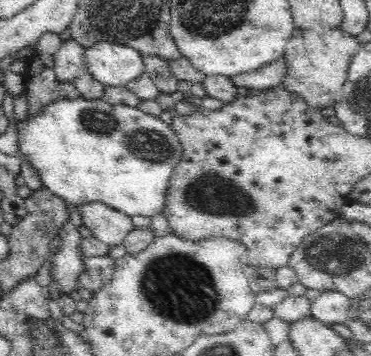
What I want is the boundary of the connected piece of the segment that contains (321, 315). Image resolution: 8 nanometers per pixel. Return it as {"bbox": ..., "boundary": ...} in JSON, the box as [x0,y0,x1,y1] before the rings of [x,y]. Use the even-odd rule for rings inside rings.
{"bbox":[311,291,352,324],"boundary":[[[324,291],[311,302],[311,316],[328,324],[345,324],[351,311],[352,299],[336,291]]]}

